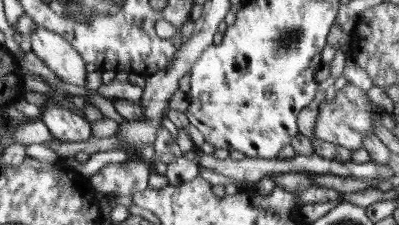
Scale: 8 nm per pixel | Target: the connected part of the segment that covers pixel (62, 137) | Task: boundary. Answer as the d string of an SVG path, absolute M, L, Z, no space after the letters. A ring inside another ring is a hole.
M47 104L43 109L41 119L55 136L55 140L60 142L75 143L91 137L91 123L84 119L84 115L77 115L66 106Z

